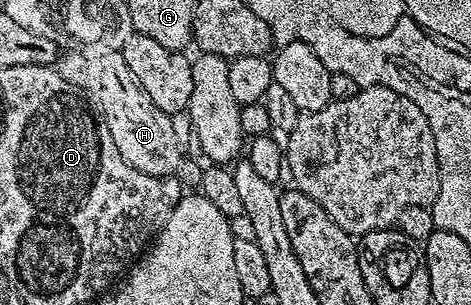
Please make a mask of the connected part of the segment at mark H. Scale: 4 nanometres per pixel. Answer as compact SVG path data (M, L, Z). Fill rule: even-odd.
M120 51L103 54L66 52L58 62L57 70L97 108L102 124L111 133L119 155L129 165L157 178L170 178L177 173L185 153L181 151L181 141L174 125L176 122L172 116L163 113L139 87Z

